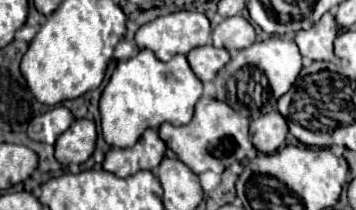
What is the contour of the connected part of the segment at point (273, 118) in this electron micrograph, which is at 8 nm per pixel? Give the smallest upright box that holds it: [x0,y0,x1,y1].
[250,111,288,153]

